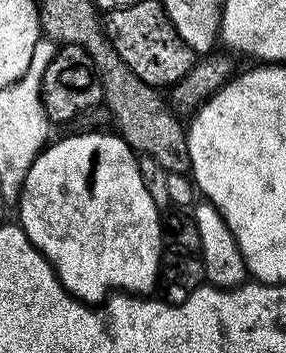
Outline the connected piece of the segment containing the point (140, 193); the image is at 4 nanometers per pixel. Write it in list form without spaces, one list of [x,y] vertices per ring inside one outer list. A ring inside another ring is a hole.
[[[115,132],[112,133],[76,133],[73,137],[64,137],[61,141],[53,140],[44,146],[33,161],[33,165],[29,169],[29,174],[26,175],[24,189],[21,191],[20,201],[18,206],[18,213],[20,213],[20,218],[18,218],[18,224],[21,229],[24,230],[24,234],[30,239],[30,243],[37,249],[49,263],[52,265],[53,271],[56,273],[56,277],[60,282],[64,284],[64,290],[72,294],[79,301],[85,303],[100,303],[105,300],[109,295],[115,294],[117,291],[123,291],[128,295],[148,295],[151,294],[151,289],[155,287],[156,281],[158,285],[158,278],[162,273],[162,248],[160,249],[160,231],[162,235],[162,223],[160,227],[160,217],[162,217],[161,210],[156,209],[154,205],[154,200],[150,197],[150,192],[146,191],[146,185],[143,183],[143,176],[139,173],[139,163],[137,161],[137,154],[133,152],[133,149],[127,145],[120,135]]]

